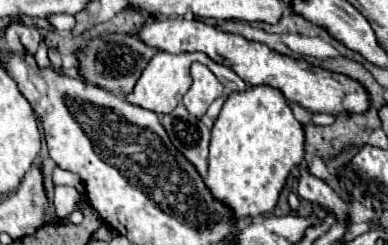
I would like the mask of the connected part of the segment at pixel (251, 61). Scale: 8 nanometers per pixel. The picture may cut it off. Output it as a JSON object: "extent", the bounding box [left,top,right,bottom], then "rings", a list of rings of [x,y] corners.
{"extent":[138,18,368,114],"rings":[[[158,18],[138,32],[138,38],[154,46],[158,50],[170,52],[170,54],[182,54],[182,52],[204,52],[214,62],[230,66],[244,82],[250,82],[252,86],[272,86],[282,92],[282,96],[288,102],[296,102],[304,106],[310,112],[328,112],[328,114],[340,114],[340,112],[364,112],[368,108],[366,90],[342,76],[328,72],[324,68],[312,66],[306,60],[292,58],[280,52],[270,50],[262,42],[250,42],[244,36],[222,32],[214,26],[208,26],[200,20],[184,20],[184,18]]]}

